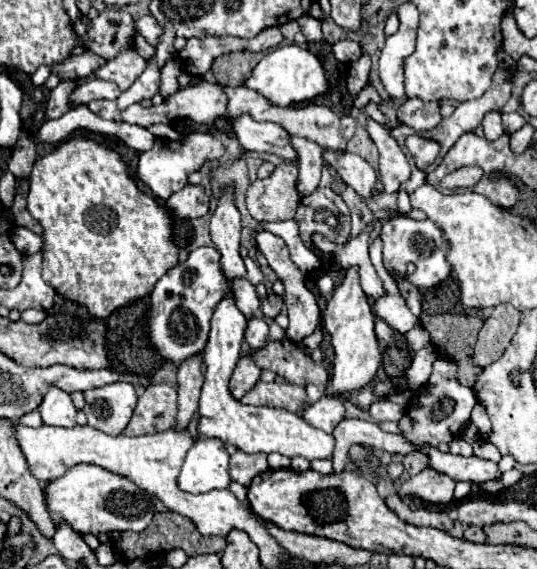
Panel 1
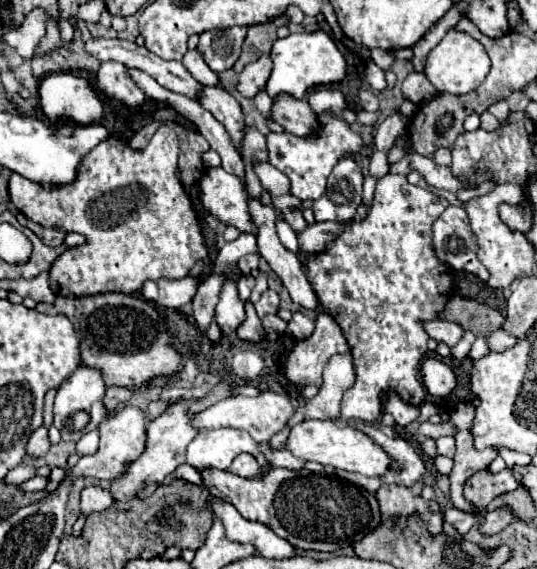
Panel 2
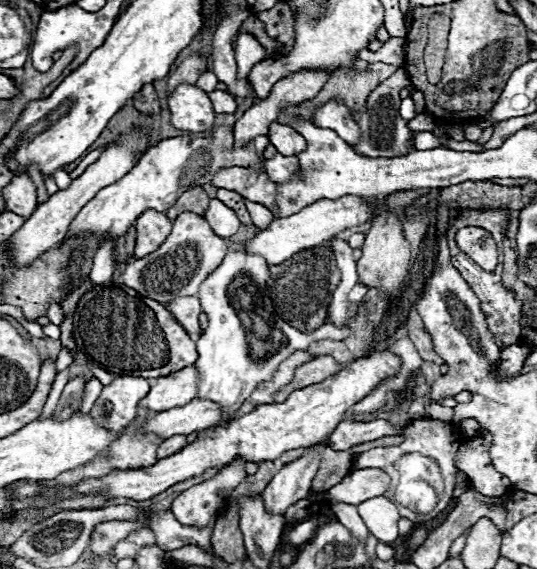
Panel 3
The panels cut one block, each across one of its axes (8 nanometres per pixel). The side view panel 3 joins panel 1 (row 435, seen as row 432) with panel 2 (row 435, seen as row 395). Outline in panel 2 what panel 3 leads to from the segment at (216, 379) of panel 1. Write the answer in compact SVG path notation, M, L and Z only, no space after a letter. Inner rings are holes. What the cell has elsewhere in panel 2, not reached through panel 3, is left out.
M304 420L304 422L300 422L298 426L292 428L286 448L298 458L314 460L322 466L330 464L334 468L358 472L364 476L384 476L388 470L394 468L392 456L380 444L376 444L370 436L366 436L364 432L360 432L352 426L340 426L332 420Z

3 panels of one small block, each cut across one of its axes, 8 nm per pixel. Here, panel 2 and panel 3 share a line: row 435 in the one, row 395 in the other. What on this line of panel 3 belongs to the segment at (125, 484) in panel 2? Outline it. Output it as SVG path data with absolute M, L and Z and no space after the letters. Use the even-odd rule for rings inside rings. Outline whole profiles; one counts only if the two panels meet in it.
M194 366L172 372L168 376L160 376L156 384L150 388L148 396L142 398L140 406L146 406L156 412L170 410L170 406L184 406L186 402L196 398L198 380L200 374Z

